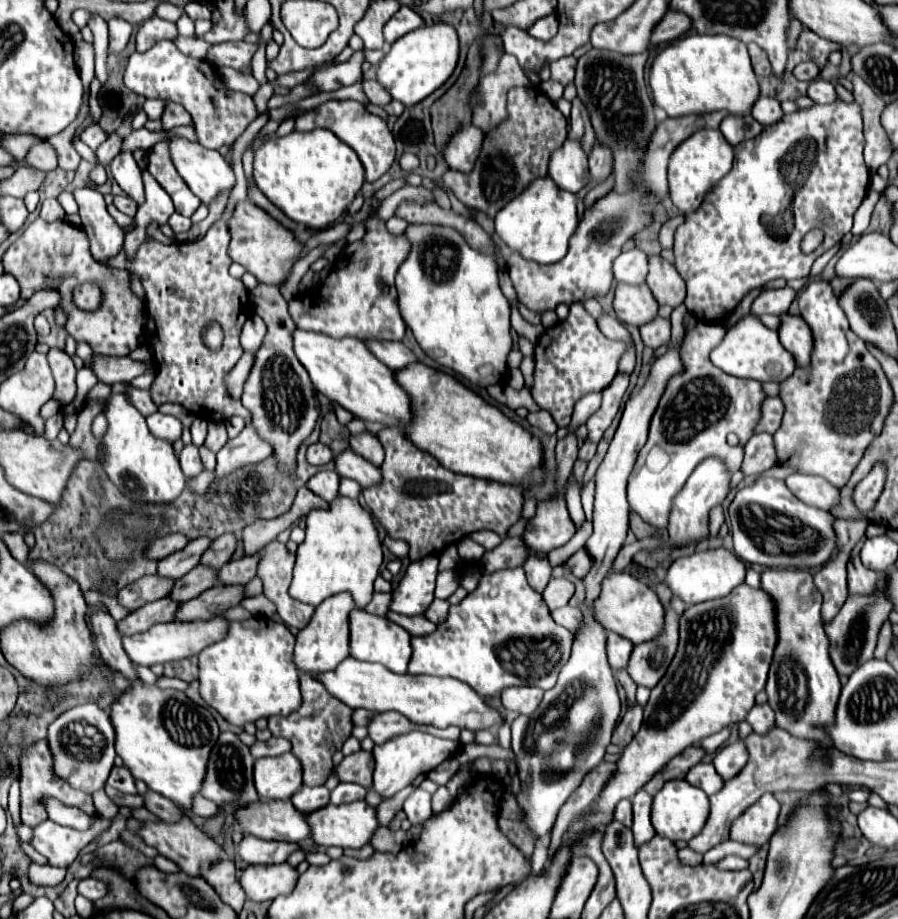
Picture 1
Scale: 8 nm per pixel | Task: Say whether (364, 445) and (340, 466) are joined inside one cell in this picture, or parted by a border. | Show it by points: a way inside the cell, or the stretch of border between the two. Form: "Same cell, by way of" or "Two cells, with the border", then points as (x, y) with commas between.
Two cells, with the border (350, 448), (353, 451), (355, 451), (355, 453), (362, 455), (365, 459), (371, 460), (371, 463), (374, 463), (377, 467), (379, 467)

